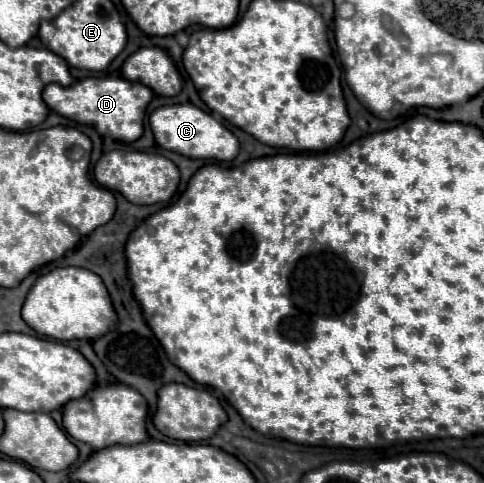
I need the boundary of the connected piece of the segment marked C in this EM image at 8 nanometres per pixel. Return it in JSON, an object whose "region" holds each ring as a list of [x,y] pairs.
{"region":[[[167,105],[159,107],[149,115],[149,125],[153,129],[155,141],[159,147],[181,153],[191,159],[215,159],[215,161],[233,161],[239,151],[237,137],[223,127],[213,115],[201,111],[199,107],[185,105]]]}

